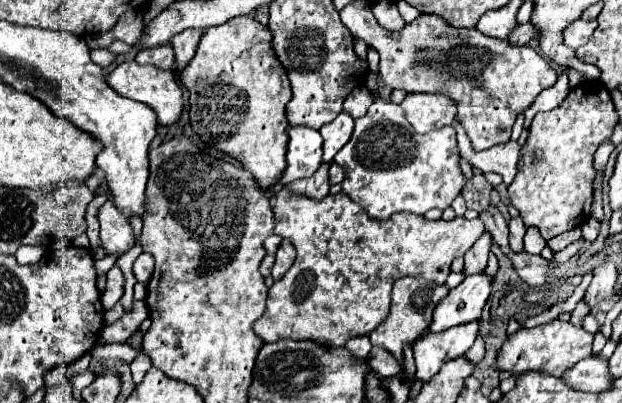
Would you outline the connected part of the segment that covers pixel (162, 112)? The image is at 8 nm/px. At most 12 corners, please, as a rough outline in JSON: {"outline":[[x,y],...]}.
{"outline":[[120,63],[106,83],[146,103],[162,125],[182,113],[182,89],[172,71]]}

